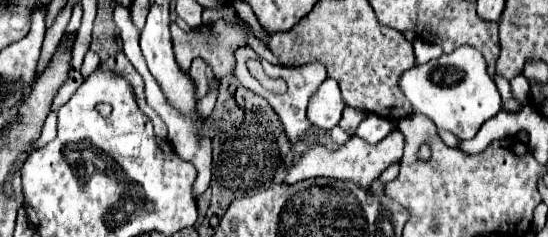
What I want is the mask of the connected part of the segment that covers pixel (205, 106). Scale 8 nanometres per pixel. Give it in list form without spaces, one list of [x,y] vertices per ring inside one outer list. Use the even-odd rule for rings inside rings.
[[[216,79],[216,83],[212,83],[210,85],[210,91],[208,91],[208,95],[204,97],[204,99],[200,99],[198,101],[198,105],[196,105],[196,113],[198,113],[198,117],[202,119],[206,119],[210,113],[212,113],[212,109],[214,109],[214,103],[216,103],[216,97],[218,97],[218,79]]]

